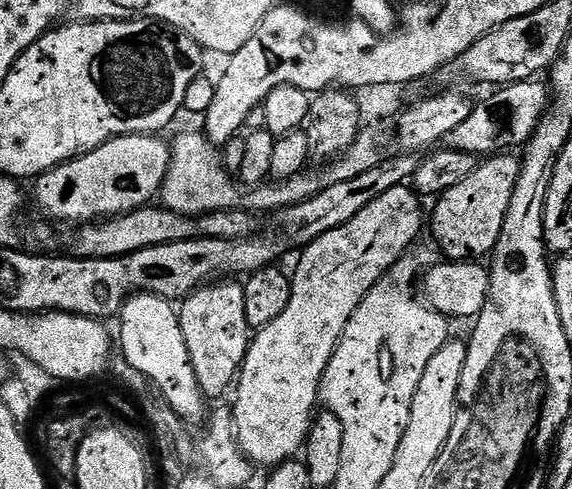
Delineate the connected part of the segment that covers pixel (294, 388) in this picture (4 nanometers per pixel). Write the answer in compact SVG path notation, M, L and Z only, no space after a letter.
M405 185L395 187L386 193L382 193L382 197L374 197L374 201L370 201L370 205L366 205L366 209L362 209L362 213L358 213L358 217L354 217L346 225L338 225L338 229L330 229L330 233L322 233L322 237L318 237L313 243L308 244L299 252L300 260L296 263L296 272L291 272L292 280L292 296L290 297L290 305L286 305L286 313L282 313L282 317L278 317L275 321L270 321L270 325L259 328L251 336L248 352L244 358L244 364L240 366L239 376L234 384L234 395L236 391L236 403L232 407L233 421L236 428L236 439L241 450L244 451L245 457L257 468L266 467L273 469L288 460L295 460L297 456L303 452L304 443L308 439L308 430L312 428L312 420L318 411L318 396L320 394L320 382L326 373L326 365L330 365L330 357L334 353L334 349L338 345L338 341L342 337L342 333L346 329L346 325L350 321L350 317L354 317L354 309L358 309L358 305L362 305L362 301L366 297L366 293L370 293L370 289L374 289L374 285L379 283L391 267L409 254L412 242L420 235L420 226L425 226L426 215L420 212L421 200L418 198L417 192L411 186Z

